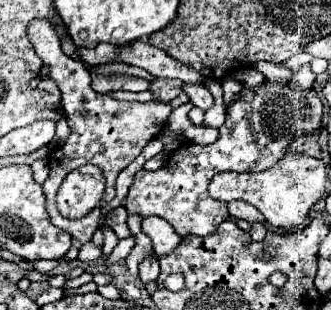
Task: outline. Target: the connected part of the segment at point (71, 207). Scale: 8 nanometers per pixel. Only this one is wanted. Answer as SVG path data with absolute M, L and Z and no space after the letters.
M92 164L73 170L57 194L57 208L63 218L83 218L101 202L106 182L102 171Z

